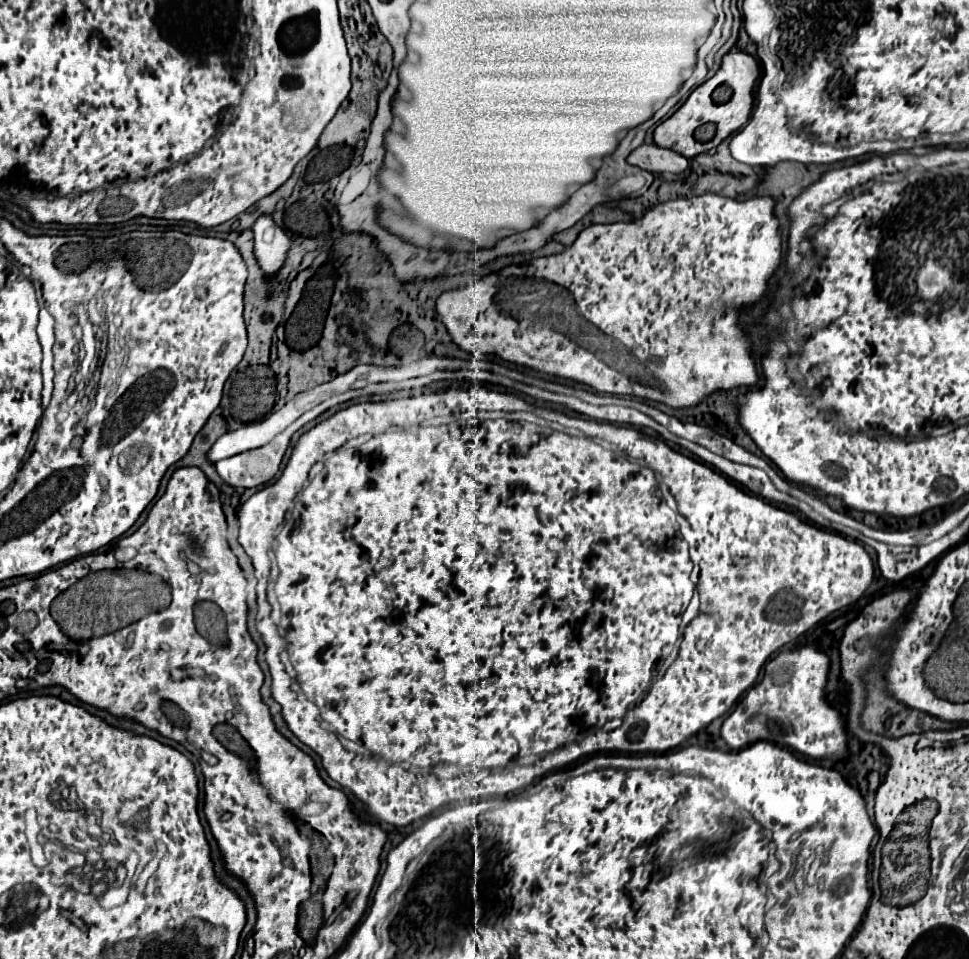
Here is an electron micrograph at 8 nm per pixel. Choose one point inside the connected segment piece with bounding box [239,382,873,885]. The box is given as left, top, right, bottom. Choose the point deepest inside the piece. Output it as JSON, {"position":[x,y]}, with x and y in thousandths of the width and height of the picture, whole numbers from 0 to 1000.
{"position":[464,660]}

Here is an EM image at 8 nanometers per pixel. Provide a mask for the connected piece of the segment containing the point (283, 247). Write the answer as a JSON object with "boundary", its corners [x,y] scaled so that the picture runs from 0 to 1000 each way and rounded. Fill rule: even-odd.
{"boundary":[[[278,224],[265,228],[261,243],[263,243],[263,260],[261,260],[263,270],[269,283],[273,285],[273,291],[284,291],[286,283],[294,276],[300,249],[294,245],[290,237],[282,233]]]}

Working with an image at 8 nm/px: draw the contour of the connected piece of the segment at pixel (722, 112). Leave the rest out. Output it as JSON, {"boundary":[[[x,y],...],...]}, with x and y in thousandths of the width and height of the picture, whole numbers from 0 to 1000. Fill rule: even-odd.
{"boundary":[[[734,87],[734,91],[719,91],[711,99],[708,106],[698,116],[690,124],[686,124],[682,130],[678,130],[676,139],[674,139],[674,145],[680,153],[686,153],[686,155],[695,155],[703,162],[707,162],[709,166],[721,162],[721,160],[728,160],[736,153],[740,153],[746,145],[750,145],[754,139],[759,139],[763,132],[767,132],[775,120],[775,114],[777,114],[777,89],[779,87],[771,87],[771,89],[763,89],[761,95],[754,95],[754,97],[744,97],[740,101],[736,101],[736,95],[740,93],[738,87]],[[750,116],[761,116],[761,124],[750,124]],[[725,128],[738,128],[740,130],[740,139],[738,139],[738,145],[730,147],[730,149],[721,149],[715,145],[715,137],[725,130]]]}

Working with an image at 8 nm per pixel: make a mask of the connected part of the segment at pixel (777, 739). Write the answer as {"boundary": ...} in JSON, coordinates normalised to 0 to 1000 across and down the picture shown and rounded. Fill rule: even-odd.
{"boundary":[[[841,673],[802,683],[789,693],[789,704],[761,733],[744,758],[744,769],[754,781],[767,781],[779,773],[814,777],[838,791],[870,791],[874,787],[874,766],[868,743],[849,725],[856,702],[856,685]]]}

